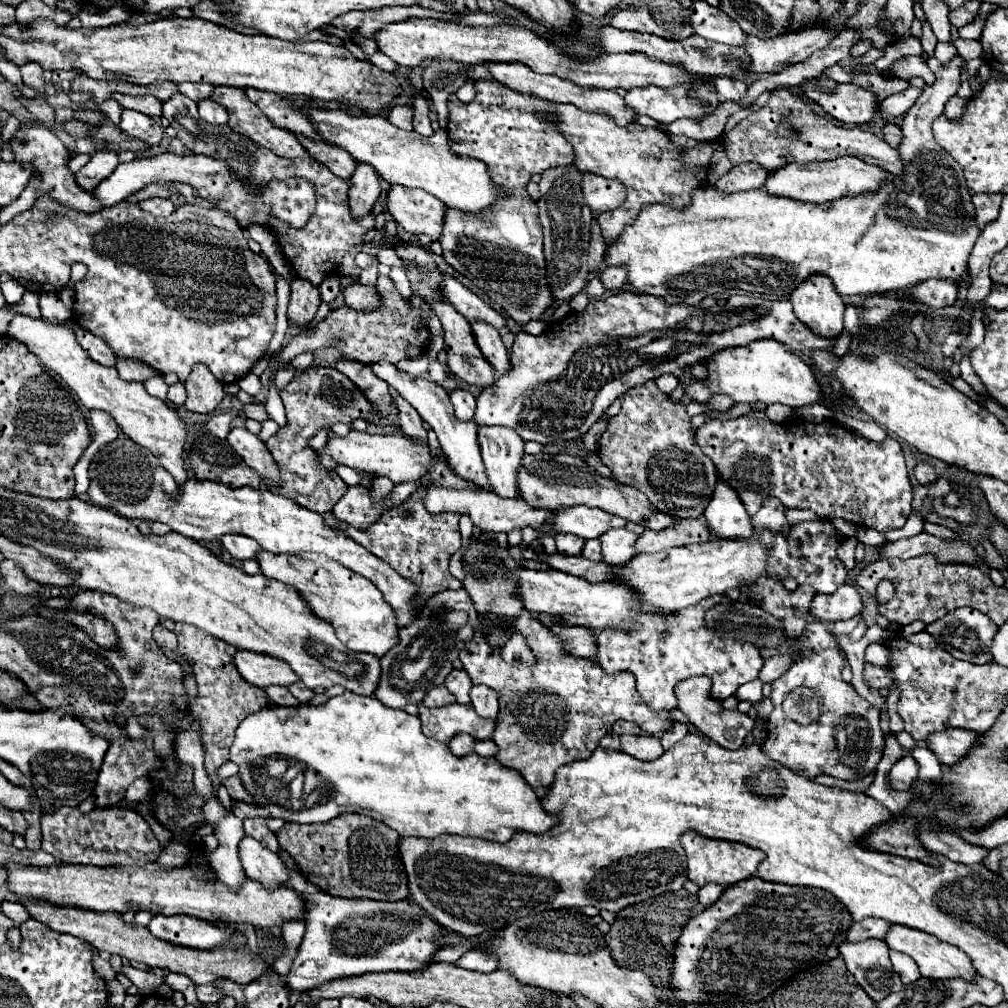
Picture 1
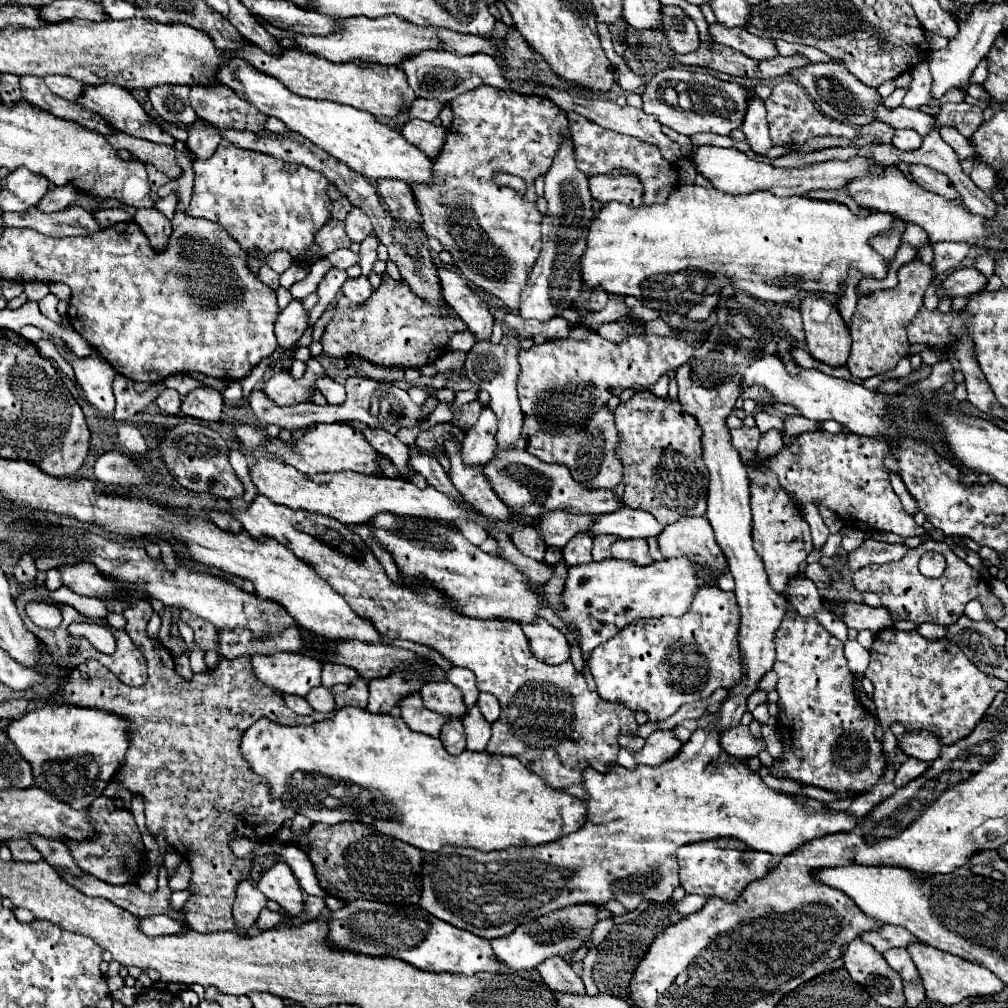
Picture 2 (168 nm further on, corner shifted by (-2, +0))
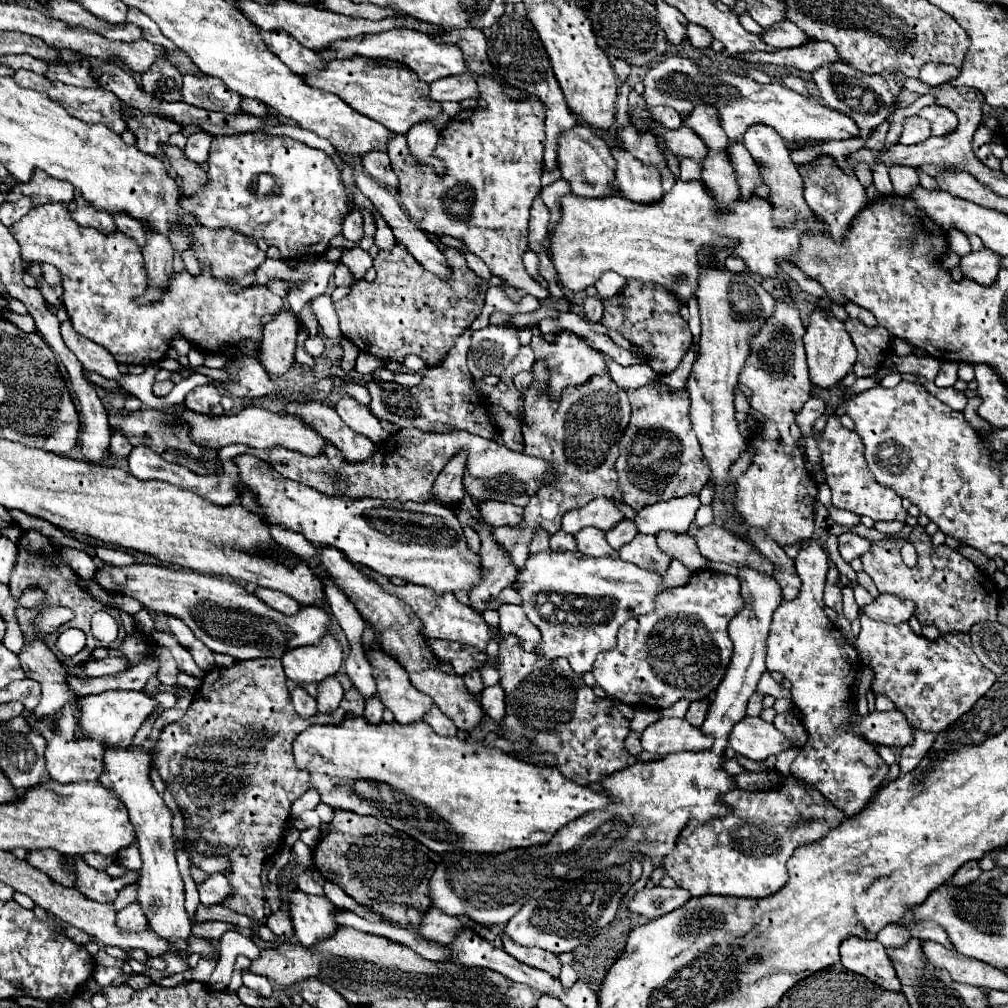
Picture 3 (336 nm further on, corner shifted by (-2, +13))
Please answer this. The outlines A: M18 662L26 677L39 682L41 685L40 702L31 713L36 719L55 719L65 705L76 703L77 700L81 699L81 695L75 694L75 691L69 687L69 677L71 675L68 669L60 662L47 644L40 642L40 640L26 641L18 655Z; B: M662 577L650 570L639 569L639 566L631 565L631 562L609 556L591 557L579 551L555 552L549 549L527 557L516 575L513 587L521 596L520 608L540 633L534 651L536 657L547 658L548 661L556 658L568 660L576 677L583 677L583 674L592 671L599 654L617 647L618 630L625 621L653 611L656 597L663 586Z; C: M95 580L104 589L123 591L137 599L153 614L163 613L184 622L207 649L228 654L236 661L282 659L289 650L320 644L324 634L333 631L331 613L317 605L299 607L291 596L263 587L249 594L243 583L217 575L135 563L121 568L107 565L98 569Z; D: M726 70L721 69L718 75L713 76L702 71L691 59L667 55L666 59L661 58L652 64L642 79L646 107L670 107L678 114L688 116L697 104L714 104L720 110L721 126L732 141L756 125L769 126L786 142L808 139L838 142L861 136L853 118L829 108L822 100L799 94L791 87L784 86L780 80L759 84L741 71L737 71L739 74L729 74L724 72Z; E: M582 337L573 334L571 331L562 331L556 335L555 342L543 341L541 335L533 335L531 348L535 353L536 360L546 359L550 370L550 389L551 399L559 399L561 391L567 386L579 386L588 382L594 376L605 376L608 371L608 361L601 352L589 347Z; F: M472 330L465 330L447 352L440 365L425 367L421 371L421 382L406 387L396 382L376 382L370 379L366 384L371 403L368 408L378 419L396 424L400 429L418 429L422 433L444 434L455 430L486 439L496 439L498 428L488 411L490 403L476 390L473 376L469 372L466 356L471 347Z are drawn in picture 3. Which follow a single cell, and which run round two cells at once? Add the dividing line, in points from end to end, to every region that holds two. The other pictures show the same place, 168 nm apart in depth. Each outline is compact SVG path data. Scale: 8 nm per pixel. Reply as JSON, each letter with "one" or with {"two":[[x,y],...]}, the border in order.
{"A":"one","B":"one","C":{"two":[[256,593],[264,603],[276,611],[285,614],[294,614],[299,607]]},"D":"one","E":"one","F":"one"}

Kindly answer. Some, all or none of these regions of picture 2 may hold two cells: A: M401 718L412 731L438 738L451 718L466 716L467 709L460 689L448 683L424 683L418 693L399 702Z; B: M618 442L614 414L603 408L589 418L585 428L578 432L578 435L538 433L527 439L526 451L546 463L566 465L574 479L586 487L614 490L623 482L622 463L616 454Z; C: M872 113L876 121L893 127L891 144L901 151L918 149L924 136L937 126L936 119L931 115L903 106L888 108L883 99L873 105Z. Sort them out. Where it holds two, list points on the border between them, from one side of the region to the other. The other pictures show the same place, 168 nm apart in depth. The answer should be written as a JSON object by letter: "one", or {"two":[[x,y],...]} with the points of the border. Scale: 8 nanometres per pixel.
{"A":{"two":[[419,692],[422,702],[430,710],[446,714],[450,718]]},"B":"one","C":{"two":[[894,130],[896,128],[911,128],[923,136]]}}

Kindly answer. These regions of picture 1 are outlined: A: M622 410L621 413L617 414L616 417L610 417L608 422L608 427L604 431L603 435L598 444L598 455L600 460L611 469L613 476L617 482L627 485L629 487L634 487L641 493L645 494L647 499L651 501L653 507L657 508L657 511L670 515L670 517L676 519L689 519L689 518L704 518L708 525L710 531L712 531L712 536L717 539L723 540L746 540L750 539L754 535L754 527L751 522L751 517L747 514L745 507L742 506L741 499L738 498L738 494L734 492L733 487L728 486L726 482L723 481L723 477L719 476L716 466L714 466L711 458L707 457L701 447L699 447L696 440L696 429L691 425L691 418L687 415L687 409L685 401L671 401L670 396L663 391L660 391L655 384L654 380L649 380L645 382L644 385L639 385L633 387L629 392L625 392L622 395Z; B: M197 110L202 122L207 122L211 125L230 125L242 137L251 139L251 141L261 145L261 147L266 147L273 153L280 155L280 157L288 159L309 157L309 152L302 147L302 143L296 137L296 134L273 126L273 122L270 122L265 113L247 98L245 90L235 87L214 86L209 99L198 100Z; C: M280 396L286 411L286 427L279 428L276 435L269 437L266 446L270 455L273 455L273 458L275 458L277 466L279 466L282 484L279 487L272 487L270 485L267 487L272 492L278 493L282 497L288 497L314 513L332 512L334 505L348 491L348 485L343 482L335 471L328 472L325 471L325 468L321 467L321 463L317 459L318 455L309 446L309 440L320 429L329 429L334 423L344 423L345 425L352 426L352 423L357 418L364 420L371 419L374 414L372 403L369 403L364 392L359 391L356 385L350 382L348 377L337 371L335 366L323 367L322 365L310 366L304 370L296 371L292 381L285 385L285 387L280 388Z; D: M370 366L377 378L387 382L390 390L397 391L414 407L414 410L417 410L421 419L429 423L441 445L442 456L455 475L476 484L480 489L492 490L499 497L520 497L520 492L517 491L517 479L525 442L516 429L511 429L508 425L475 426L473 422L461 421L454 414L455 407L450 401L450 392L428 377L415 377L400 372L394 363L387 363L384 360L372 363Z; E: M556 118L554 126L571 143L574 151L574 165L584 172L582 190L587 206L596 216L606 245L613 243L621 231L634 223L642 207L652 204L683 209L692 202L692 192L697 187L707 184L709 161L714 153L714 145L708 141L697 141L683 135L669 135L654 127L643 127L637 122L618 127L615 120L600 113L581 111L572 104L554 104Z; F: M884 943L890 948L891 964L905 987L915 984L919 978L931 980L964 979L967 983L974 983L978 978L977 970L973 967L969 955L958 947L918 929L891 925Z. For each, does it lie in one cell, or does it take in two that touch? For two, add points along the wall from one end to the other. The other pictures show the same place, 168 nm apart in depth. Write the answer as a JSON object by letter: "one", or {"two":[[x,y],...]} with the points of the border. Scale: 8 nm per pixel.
{"A":{"two":[[719,476],[714,491],[703,511],[703,516]]},"B":{"two":[[210,98],[218,102],[227,112],[226,123]]},"C":"one","D":{"two":[[478,426],[476,433],[479,454],[492,489]]},"E":{"two":[[584,172],[617,179],[625,188],[625,198],[616,208],[595,215]]},"F":{"two":[[890,950],[898,950],[908,954],[917,965],[917,969],[922,977]]}}

